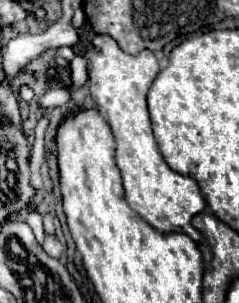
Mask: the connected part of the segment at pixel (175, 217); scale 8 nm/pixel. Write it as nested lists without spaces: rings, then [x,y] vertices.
[[[95,35],[89,55],[89,87],[91,97],[107,119],[117,141],[117,167],[123,175],[125,199],[131,209],[159,233],[185,233],[201,247],[205,245],[201,233],[191,225],[191,219],[207,209],[199,185],[191,177],[173,171],[159,153],[151,131],[147,111],[147,91],[159,73],[159,63],[151,51],[127,55],[109,35]]]

